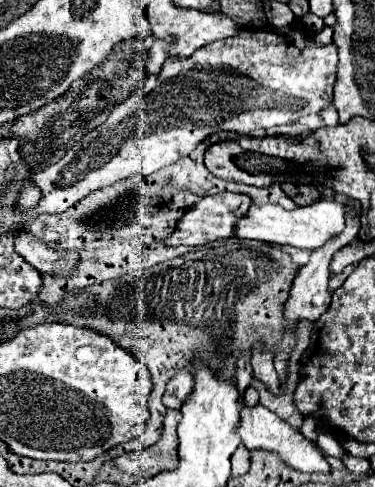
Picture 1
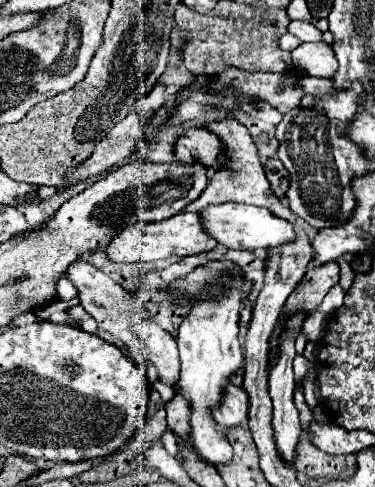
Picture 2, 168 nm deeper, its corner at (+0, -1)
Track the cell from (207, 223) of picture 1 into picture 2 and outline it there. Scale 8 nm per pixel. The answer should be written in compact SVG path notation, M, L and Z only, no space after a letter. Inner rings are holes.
M178 213L176 217L156 221L156 223L134 223L120 229L106 247L106 257L114 263L138 263L138 261L158 261L168 257L186 257L204 253L216 247L196 221L194 213Z

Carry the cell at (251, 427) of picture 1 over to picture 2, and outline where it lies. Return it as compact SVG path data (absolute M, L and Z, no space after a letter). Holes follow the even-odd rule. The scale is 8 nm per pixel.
M226 383L222 401L216 409L212 409L212 417L222 427L236 427L248 423L248 397L244 389Z

